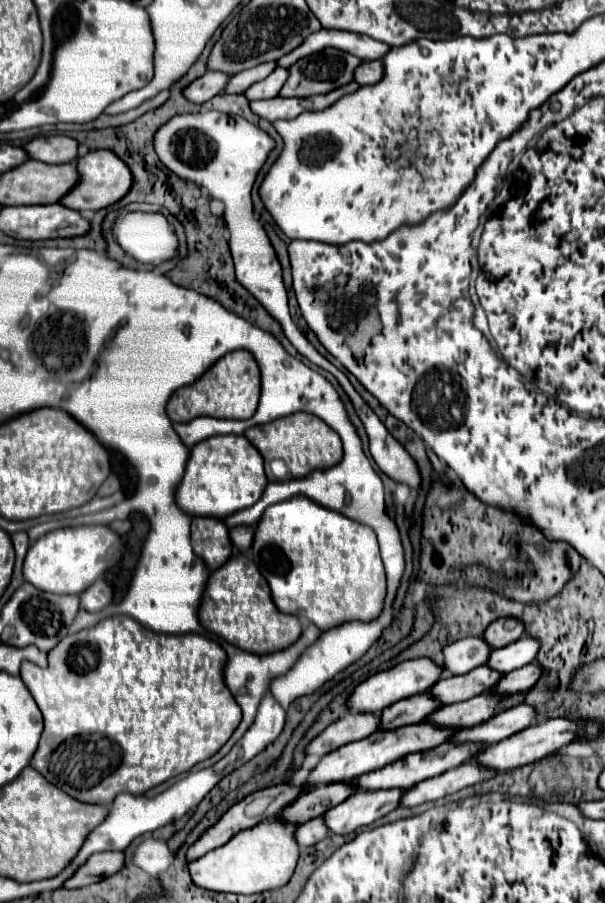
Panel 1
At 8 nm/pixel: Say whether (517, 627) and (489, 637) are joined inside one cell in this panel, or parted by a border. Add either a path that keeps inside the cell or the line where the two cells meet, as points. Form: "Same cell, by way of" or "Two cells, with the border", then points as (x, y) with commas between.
Same cell, by way of (515, 631)

